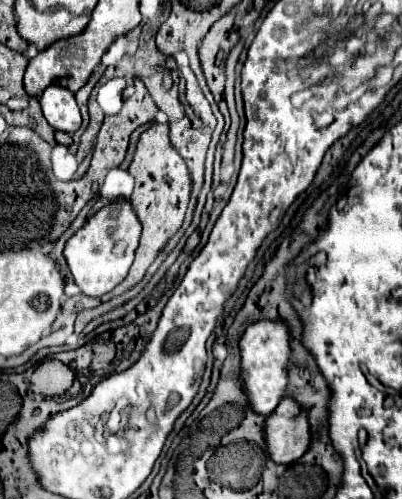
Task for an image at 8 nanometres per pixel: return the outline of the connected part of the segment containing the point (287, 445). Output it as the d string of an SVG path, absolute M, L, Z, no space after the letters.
M284 397L266 419L266 441L268 453L276 463L298 461L308 451L308 415L304 415L304 409L292 397Z

